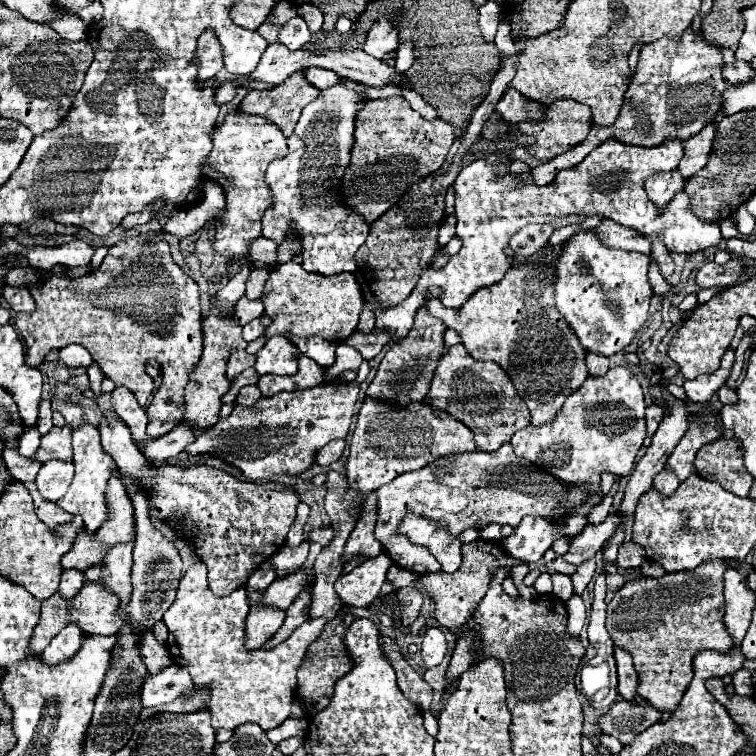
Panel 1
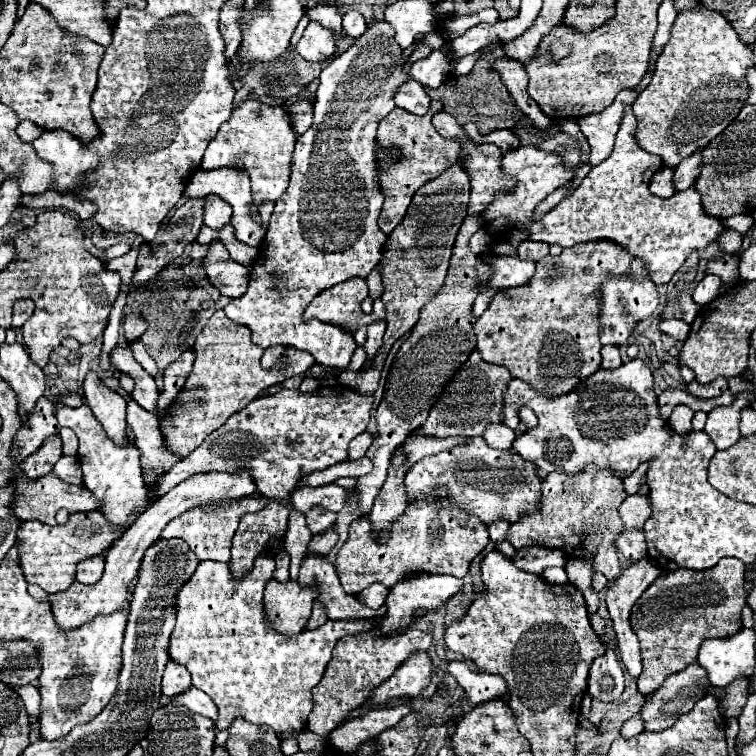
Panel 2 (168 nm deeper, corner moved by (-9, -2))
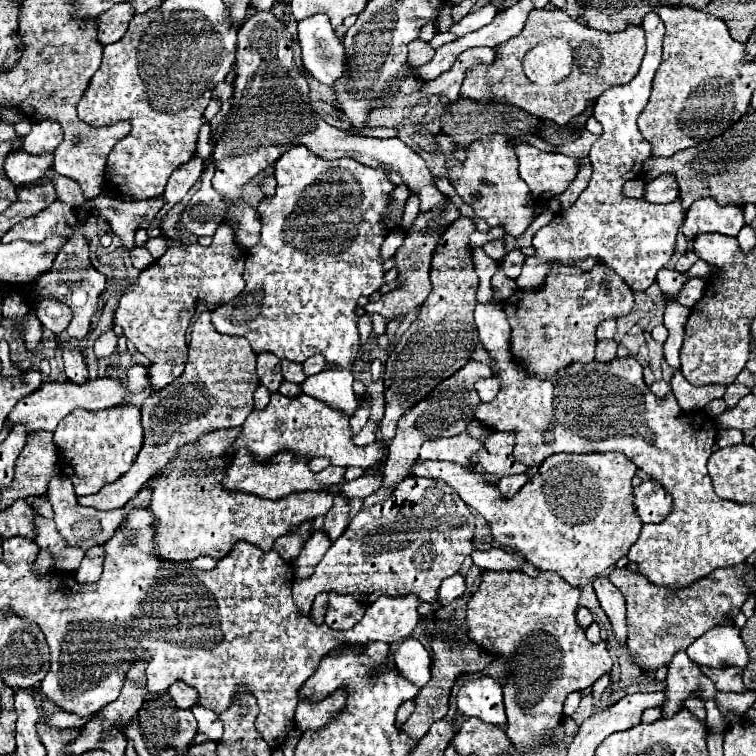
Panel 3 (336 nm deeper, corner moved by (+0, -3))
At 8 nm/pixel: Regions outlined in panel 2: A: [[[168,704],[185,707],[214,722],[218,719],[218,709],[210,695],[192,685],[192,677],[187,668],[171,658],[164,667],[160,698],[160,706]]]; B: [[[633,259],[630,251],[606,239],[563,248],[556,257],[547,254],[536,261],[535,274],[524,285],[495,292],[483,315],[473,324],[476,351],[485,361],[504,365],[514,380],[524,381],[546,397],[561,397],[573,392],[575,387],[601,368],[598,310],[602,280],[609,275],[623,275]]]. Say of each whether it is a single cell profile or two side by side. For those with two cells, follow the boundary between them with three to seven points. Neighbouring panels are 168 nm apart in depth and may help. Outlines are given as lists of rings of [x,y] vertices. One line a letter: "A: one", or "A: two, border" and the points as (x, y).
A: two, border (191, 685), (172, 696), (162, 696)
B: one

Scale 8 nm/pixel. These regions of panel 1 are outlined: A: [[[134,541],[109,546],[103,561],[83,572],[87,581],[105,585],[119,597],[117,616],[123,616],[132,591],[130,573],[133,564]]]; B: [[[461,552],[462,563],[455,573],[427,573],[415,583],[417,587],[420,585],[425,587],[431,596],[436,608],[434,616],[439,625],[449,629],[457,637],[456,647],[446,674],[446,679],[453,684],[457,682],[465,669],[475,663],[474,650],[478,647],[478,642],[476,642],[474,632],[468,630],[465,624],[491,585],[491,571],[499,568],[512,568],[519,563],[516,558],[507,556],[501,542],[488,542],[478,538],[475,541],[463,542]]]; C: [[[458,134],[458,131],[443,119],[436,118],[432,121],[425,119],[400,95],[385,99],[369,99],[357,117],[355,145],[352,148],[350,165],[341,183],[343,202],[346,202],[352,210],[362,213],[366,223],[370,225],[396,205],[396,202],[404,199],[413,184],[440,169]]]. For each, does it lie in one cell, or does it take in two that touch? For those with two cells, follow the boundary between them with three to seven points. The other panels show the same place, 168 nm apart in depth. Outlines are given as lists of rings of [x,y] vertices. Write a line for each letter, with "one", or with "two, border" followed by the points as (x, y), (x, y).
A: one
B: one
C: one

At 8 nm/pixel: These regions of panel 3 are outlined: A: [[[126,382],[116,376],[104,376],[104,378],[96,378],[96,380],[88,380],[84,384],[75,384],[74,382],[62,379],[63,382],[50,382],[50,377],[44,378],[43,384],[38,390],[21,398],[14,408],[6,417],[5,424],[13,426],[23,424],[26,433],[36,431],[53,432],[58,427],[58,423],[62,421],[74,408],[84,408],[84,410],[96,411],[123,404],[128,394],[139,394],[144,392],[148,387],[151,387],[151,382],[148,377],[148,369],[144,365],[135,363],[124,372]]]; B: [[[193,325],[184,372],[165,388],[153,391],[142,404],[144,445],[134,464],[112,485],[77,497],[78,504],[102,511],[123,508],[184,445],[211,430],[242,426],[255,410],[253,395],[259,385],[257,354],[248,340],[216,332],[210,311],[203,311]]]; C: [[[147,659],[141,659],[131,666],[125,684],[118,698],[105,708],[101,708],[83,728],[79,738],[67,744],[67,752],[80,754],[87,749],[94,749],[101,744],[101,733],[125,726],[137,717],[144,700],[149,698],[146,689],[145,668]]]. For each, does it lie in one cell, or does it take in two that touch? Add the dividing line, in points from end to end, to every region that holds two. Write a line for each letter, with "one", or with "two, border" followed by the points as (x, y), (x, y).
A: one
B: one
C: one

